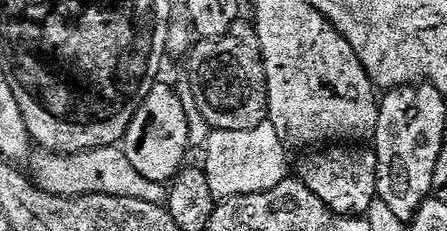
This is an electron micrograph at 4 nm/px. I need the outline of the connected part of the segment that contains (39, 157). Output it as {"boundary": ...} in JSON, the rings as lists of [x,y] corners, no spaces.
{"boundary":[[[105,144],[98,149],[84,150],[77,154],[61,155],[55,152],[38,152],[30,160],[32,178],[37,189],[59,198],[74,198],[86,194],[122,196],[142,199],[161,205],[167,197],[163,183],[146,180],[126,159],[121,147]]]}

